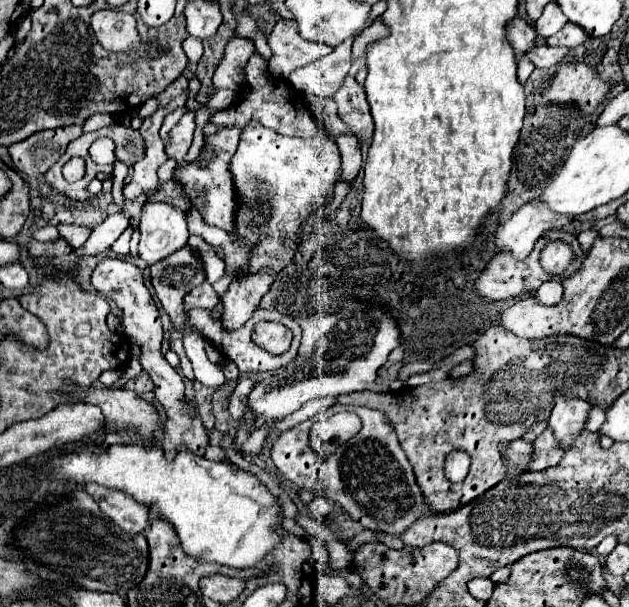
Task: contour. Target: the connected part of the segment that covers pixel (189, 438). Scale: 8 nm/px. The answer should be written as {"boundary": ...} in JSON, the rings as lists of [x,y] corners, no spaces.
{"boundary":[[[106,258],[102,260],[94,274],[92,274],[92,286],[102,292],[108,300],[112,300],[120,310],[122,310],[122,330],[134,340],[134,344],[138,344],[140,348],[140,366],[144,372],[148,372],[148,376],[154,382],[154,394],[156,400],[162,404],[162,408],[166,410],[166,426],[164,426],[164,446],[174,446],[172,452],[166,452],[168,460],[176,458],[176,450],[178,446],[188,446],[192,454],[196,456],[204,456],[206,446],[208,446],[208,430],[202,424],[202,418],[196,416],[194,412],[190,412],[186,400],[184,400],[184,384],[182,384],[182,376],[164,360],[162,352],[160,352],[160,342],[162,342],[162,324],[158,318],[158,310],[156,304],[150,298],[148,288],[142,282],[142,270],[126,260],[118,260],[118,258]]]}

